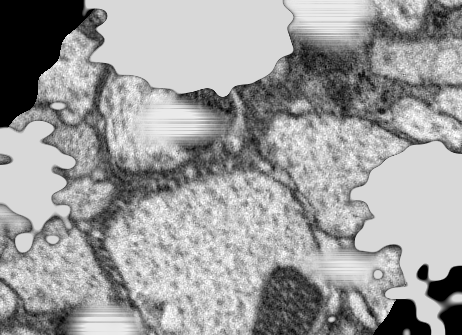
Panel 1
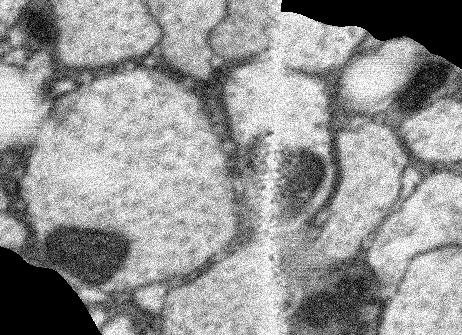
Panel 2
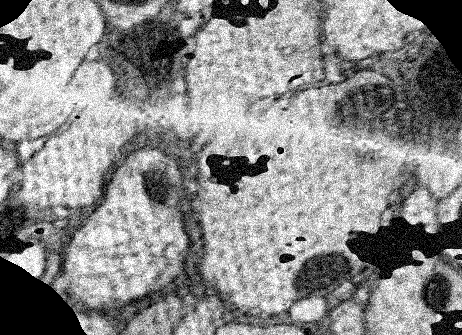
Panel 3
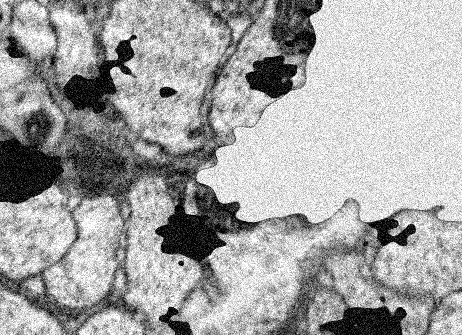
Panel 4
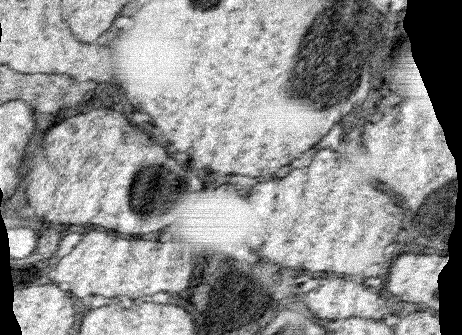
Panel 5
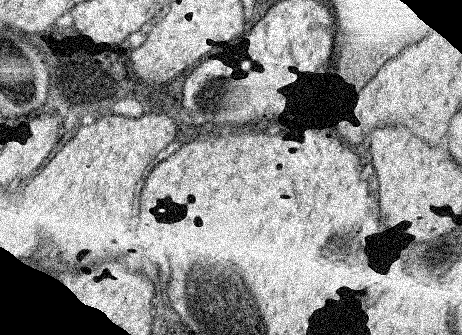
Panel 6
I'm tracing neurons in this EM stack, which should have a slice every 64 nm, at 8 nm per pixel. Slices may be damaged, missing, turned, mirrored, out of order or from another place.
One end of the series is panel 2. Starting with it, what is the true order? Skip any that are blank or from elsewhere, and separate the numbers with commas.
2, 1, 4, 5, 6, 3

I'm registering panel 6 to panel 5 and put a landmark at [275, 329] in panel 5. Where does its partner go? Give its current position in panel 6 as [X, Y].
[35, 82]

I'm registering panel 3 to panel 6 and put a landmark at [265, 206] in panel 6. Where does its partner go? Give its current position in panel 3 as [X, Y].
[280, 205]

